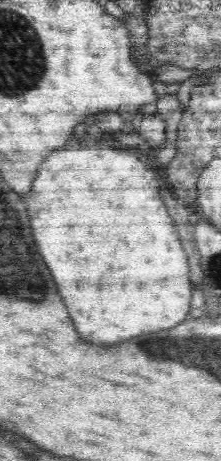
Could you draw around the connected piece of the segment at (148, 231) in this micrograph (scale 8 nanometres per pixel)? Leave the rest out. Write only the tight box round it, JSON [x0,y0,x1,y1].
[25,147,192,343]

